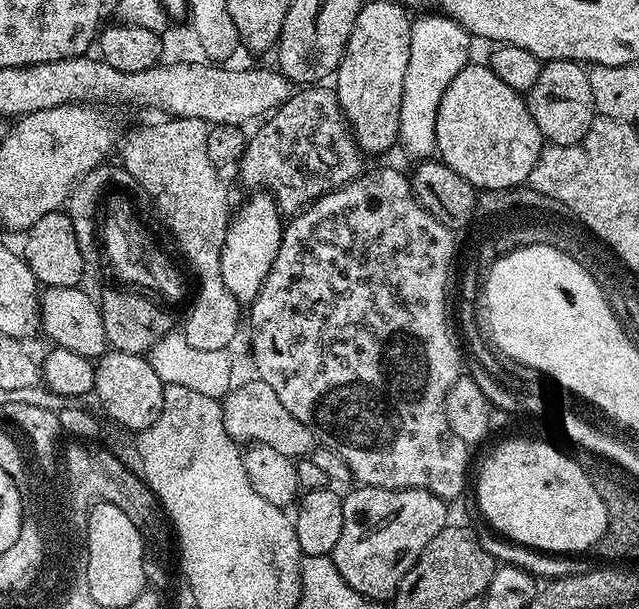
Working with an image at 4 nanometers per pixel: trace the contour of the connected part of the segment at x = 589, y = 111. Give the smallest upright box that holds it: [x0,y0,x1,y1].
[525,60,596,144]

